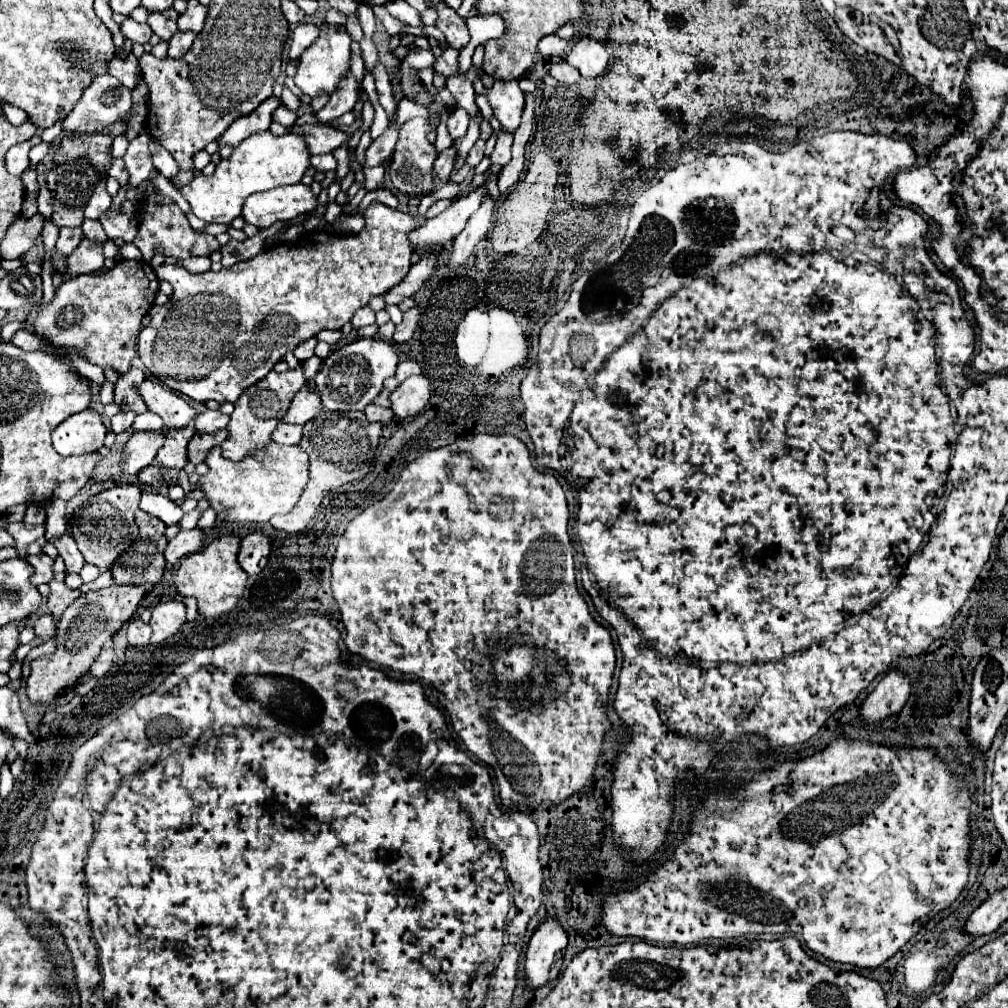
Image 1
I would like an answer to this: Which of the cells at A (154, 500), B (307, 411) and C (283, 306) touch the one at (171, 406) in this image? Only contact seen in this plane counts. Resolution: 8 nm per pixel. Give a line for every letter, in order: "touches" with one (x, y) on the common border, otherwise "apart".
A: apart
B: apart
C: touches (167, 386)

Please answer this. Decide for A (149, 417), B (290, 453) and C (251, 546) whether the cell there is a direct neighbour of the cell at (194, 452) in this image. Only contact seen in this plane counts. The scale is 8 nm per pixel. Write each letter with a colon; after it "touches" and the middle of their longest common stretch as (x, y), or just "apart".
A: apart
B: touches (209, 450)
C: apart

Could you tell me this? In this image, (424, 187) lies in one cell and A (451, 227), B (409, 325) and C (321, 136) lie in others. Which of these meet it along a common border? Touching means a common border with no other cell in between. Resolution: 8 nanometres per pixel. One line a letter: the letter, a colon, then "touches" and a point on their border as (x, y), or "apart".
A: apart
B: apart
C: apart

